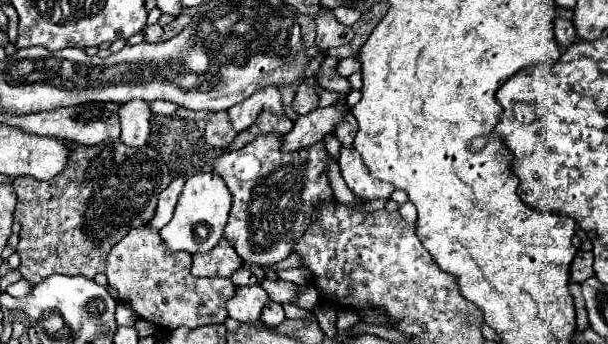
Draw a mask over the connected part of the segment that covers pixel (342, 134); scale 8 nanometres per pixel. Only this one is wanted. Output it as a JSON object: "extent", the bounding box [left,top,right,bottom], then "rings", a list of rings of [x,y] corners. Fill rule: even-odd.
{"extent":[336,110,358,146],"rings":[[[346,110],[344,112],[344,116],[342,116],[342,120],[338,122],[338,126],[336,126],[336,136],[340,138],[340,142],[342,142],[342,146],[352,146],[352,140],[354,140],[354,134],[358,132],[358,126],[356,126],[356,118]]]}

